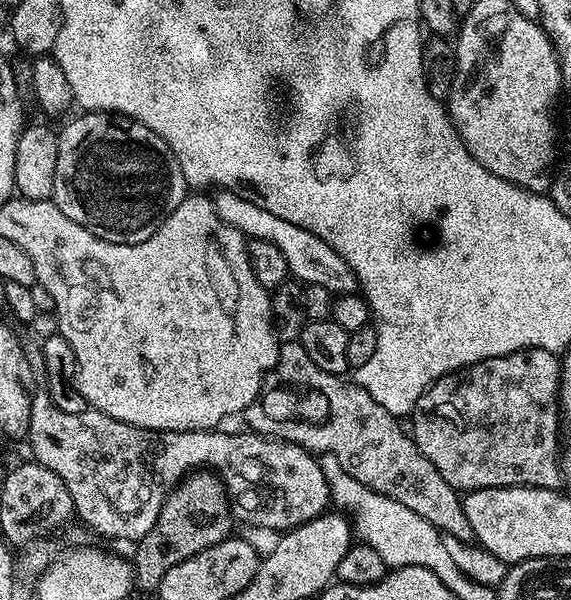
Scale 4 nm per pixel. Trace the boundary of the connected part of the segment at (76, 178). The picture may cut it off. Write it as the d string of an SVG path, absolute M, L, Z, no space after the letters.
M85 111L77 116L81 117L75 118L65 130L62 128L57 139L59 163L55 163L55 187L51 199L67 219L79 223L79 227L107 243L134 245L151 239L167 215L171 215L187 195L185 176L175 155L151 127L131 117L104 111Z

